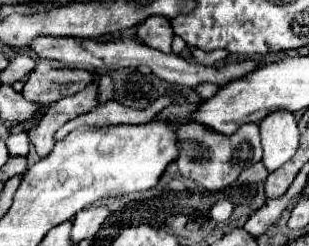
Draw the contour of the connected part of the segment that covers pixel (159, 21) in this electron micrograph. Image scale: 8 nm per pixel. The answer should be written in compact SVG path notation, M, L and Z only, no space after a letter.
M148 16L140 26L138 26L138 38L160 52L172 52L172 40L174 40L174 30L170 26L170 20L166 16Z

